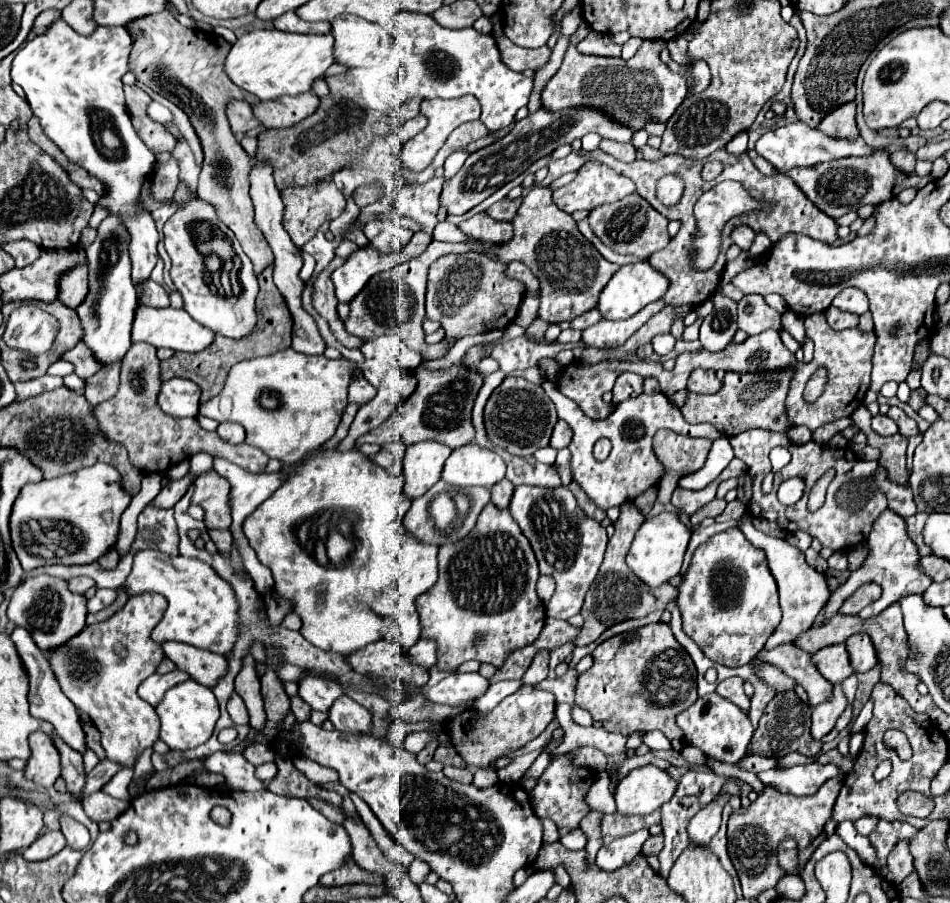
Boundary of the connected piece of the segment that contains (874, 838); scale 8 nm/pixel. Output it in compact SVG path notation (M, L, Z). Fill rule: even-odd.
M879 821L877 829L869 835L871 839L871 845L877 849L877 863L875 863L875 869L881 877L885 877L887 869L885 869L885 859L887 859L887 853L897 845L899 839L913 839L915 835L919 833L919 829L915 829L913 825L909 823L899 823L899 821Z

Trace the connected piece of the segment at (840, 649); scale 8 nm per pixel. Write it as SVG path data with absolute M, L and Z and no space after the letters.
M843 643L827 645L827 647L819 649L817 653L811 655L811 661L817 667L817 671L831 683L839 683L853 673L853 669L849 665L849 655L847 655L847 649Z

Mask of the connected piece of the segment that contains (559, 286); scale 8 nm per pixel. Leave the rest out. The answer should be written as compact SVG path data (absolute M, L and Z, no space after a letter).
M535 185L525 197L523 203L513 219L513 237L507 243L493 245L489 241L473 239L465 235L455 223L445 221L439 223L433 231L433 237L437 241L449 241L449 243L477 243L485 251L491 251L501 263L507 261L521 261L525 263L531 273L541 283L541 305L539 305L539 319L549 323L561 323L561 321L573 321L581 313L597 307L597 299L601 289L607 285L607 281L613 277L613 273L619 269L619 265L609 263L577 229L575 219L561 211L553 199L551 189Z

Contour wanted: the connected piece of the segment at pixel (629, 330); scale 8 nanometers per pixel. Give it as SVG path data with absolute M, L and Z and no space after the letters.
M655 301L649 307L643 307L639 313L635 313L629 319L623 319L623 321L601 319L597 325L583 331L583 343L587 347L595 347L595 349L623 345L651 315L655 315L661 309L663 309L661 301Z

